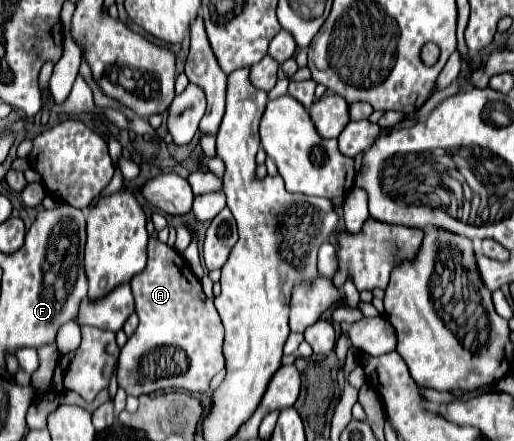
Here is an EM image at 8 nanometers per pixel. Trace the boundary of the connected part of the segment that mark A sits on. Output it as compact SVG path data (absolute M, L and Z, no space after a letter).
M156 236L148 242L148 264L146 268L130 280L136 314L140 324L136 332L128 338L120 352L120 366L118 366L118 386L126 390L126 394L140 396L152 394L164 388L184 388L190 392L206 392L210 378L224 370L224 356L222 356L222 320L212 304L212 300L202 292L200 280L192 274L188 262L180 252L162 244Z

